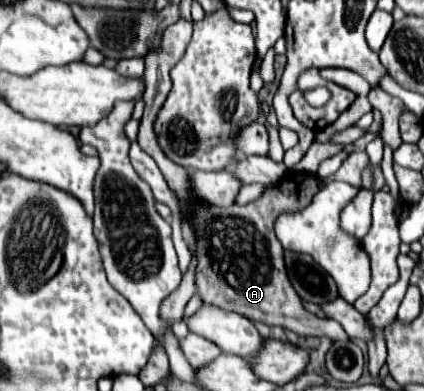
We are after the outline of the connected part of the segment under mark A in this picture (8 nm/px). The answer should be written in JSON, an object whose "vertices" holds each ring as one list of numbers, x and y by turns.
{"vertices":[[176,22,168,26,160,36,160,46,152,48,146,54,146,92,144,92,144,116,140,120,138,130,138,144,140,148,154,158,158,164,164,180,168,182,168,188,176,194,182,222,190,222,196,236,196,292,204,304,218,306,222,310,238,312,254,322,264,322,268,326,282,326,286,330,292,330,296,334,304,336,328,336,330,340,348,338,344,328,332,320,332,318,318,318,304,310,300,296,288,282,286,266,284,266,284,248,280,240,274,234,274,222,280,214,292,214,308,206,312,196,324,182,330,182,330,178,320,180,314,174,298,174,288,172,280,182,278,188,268,190,258,200,254,200,248,206,210,206,202,202,196,194,192,194,192,182,190,172,172,160,166,158,162,152,154,122,160,112,160,106,164,104,168,92,170,92,170,68,182,58,184,46,188,46,188,38,192,36,192,24,188,22]]}

